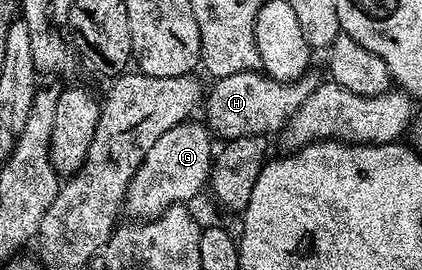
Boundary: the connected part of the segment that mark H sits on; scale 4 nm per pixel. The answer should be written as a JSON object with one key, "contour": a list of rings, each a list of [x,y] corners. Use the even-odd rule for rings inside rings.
{"contour":[[[260,70],[219,77],[213,83],[216,85],[213,88],[209,87],[206,92],[206,123],[217,137],[224,136],[225,141],[243,136],[268,136],[279,133],[288,123],[288,119],[296,113],[298,106],[302,106],[302,102],[310,98],[317,83],[317,77],[312,77],[312,74],[286,81],[265,76]]]}

